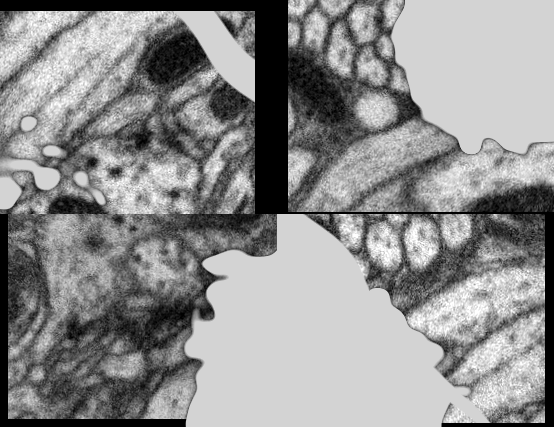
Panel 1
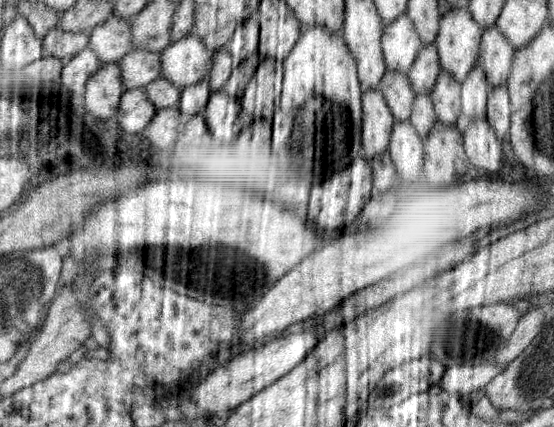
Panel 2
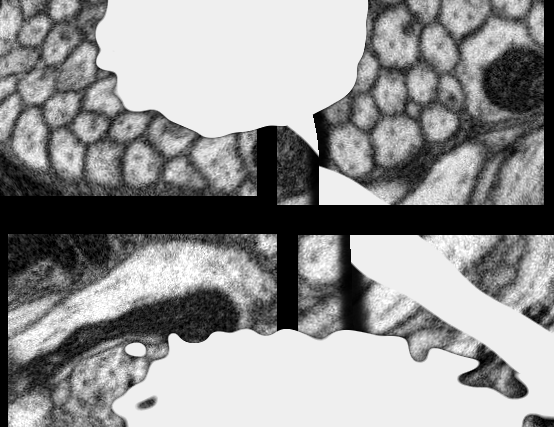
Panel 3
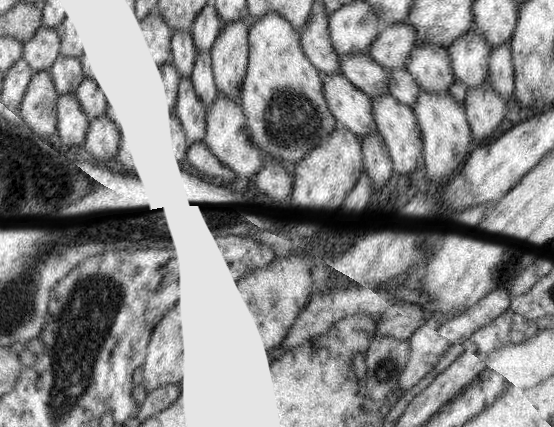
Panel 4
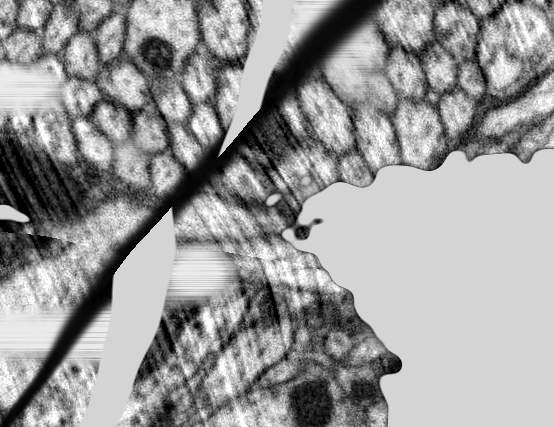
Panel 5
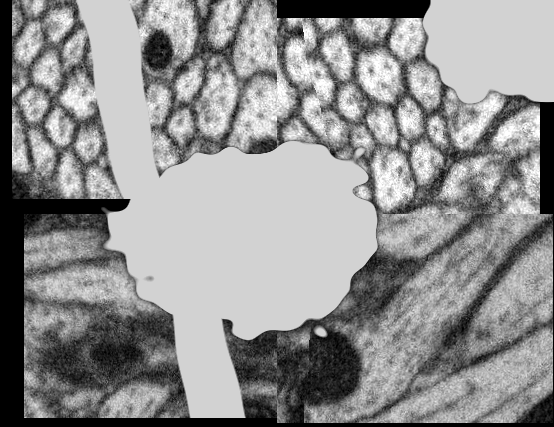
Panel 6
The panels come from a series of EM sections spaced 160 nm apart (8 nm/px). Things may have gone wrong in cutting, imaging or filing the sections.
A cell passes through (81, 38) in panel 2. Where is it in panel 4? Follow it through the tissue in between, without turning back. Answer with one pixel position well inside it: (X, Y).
(2, 52)

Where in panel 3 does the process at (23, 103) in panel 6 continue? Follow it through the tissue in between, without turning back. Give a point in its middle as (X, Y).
(60, 108)

